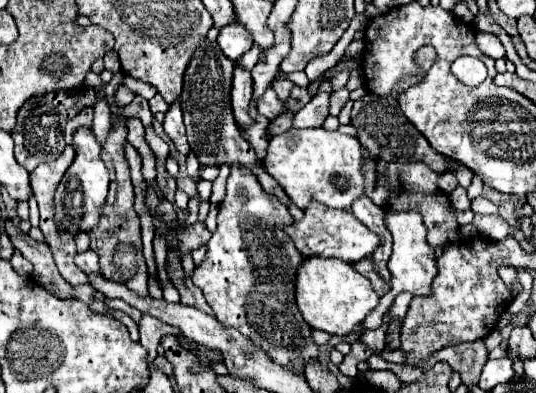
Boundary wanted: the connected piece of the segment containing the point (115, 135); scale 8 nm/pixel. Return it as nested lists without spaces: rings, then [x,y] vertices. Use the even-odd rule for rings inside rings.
[[[114,124],[106,144],[102,146],[102,160],[110,172],[110,194],[102,208],[102,218],[90,236],[90,248],[100,256],[100,270],[108,280],[120,282],[132,292],[140,296],[148,296],[148,274],[146,274],[146,260],[142,254],[142,240],[140,240],[140,218],[134,212],[134,186],[130,182],[130,168],[124,158],[124,142],[126,142],[126,126]]]

